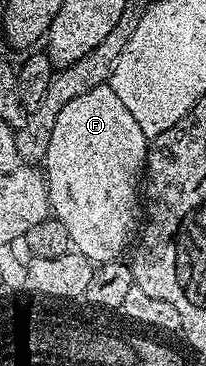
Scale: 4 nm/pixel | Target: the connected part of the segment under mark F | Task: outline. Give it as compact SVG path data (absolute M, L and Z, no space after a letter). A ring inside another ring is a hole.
M110 84L93 87L77 99L65 103L57 123L53 123L53 135L49 135L49 147L45 158L47 194L54 216L69 231L72 246L86 255L92 263L114 261L124 256L131 232L135 229L135 212L141 203L141 182L147 168L149 138L137 127L137 119L129 115L125 103L117 99Z

